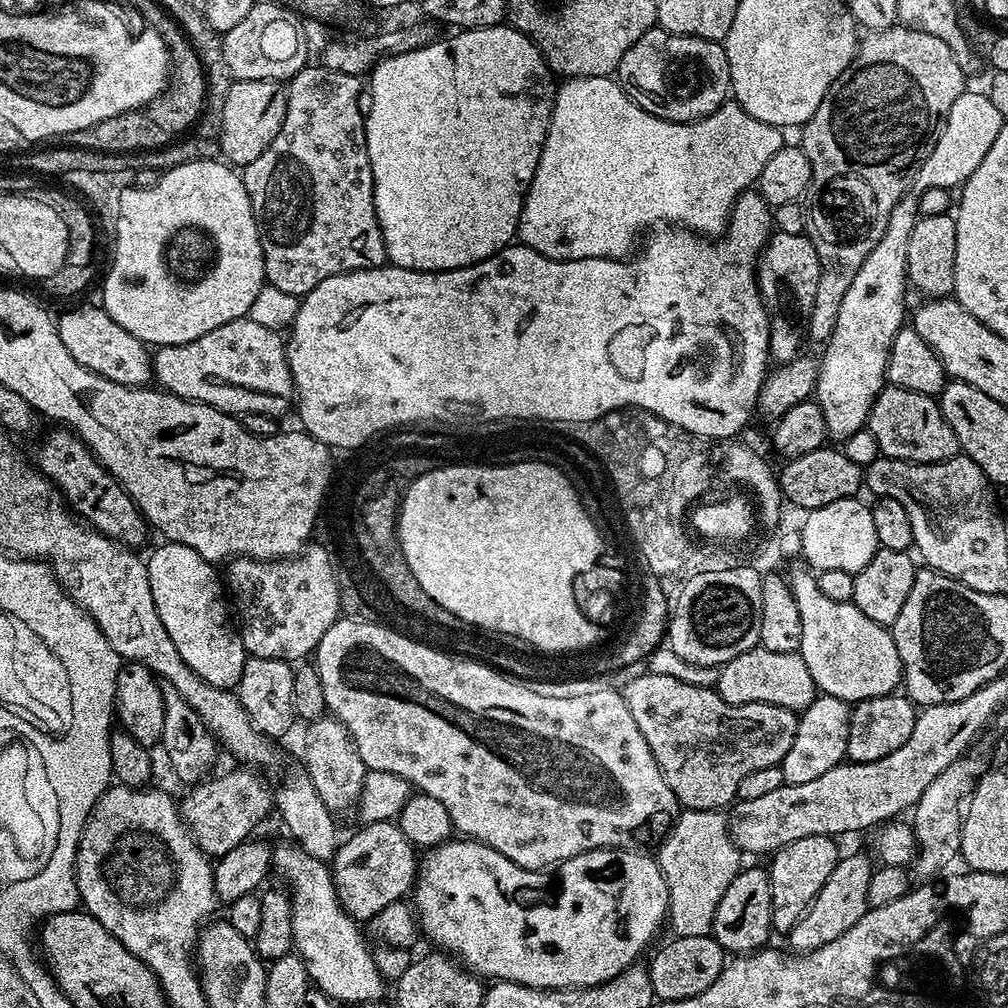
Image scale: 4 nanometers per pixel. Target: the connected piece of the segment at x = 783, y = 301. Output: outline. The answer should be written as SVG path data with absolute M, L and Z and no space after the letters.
M773 231L762 253L763 270L756 273L756 284L760 287L764 307L768 310L768 354L780 366L801 355L800 343L805 343L808 318L814 306L814 294L818 290L820 253L817 245L812 245L808 239L807 235Z

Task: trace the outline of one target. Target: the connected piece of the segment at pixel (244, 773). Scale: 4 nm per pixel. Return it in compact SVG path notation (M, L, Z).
M236 766L233 772L224 772L221 776L213 775L189 787L185 791L188 793L182 798L179 797L178 807L183 820L204 820L204 825L201 826L200 832L198 831L198 843L209 858L224 856L230 850L234 850L234 846L244 843L253 835L252 828L267 818L268 811L273 811L273 789L268 789L263 778L255 776L252 772L255 771Z

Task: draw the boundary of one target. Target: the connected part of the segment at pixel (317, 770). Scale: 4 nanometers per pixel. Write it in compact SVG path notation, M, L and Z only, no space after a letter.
M325 714L305 728L308 729L304 732L303 771L307 772L310 782L314 782L314 790L318 790L318 798L322 798L324 805L334 814L340 814L359 801L366 771L362 758L346 726L335 716Z

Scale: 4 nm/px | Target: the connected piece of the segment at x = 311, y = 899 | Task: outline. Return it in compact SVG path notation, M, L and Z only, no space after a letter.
M287 843L272 848L272 868L275 875L277 872L288 883L287 891L292 901L292 947L295 955L300 956L306 966L309 981L331 1001L340 1004L342 1002L363 1006L368 1000L383 1001L386 981L378 974L376 957L373 949L371 947L368 949L369 941L361 925L345 912L340 899L336 897L336 884L332 881L331 867L317 856L313 856L311 852L304 851L299 844Z

